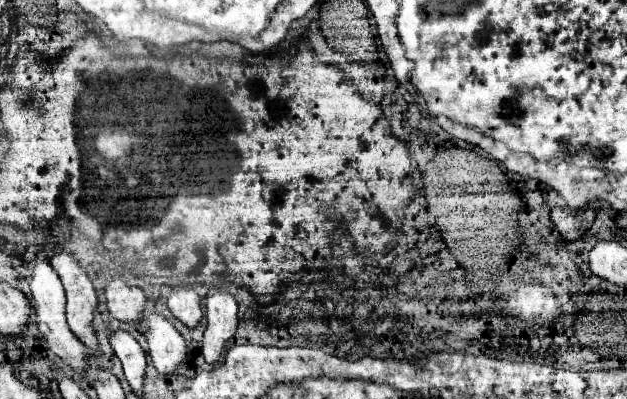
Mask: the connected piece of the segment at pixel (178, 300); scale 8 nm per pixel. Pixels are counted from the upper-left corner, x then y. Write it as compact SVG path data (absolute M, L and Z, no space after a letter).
M193 288L175 290L169 296L167 306L169 306L171 314L189 328L197 326L199 320L201 320L201 298Z

